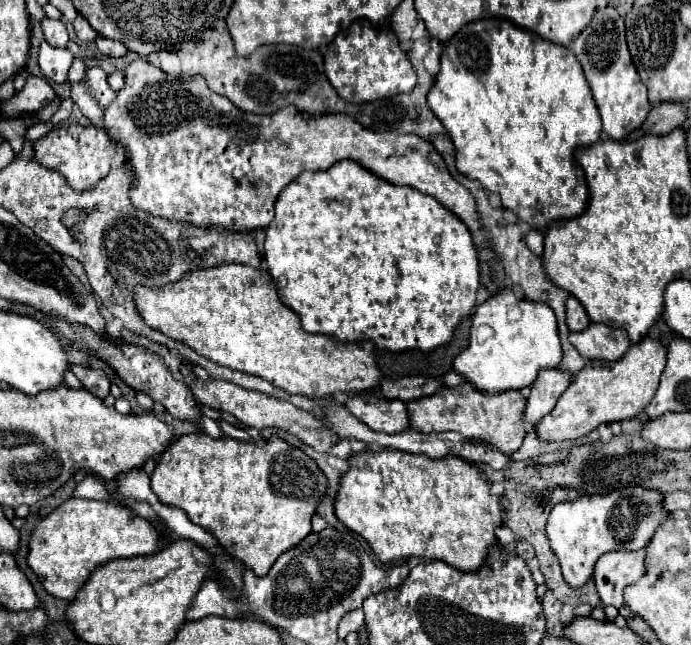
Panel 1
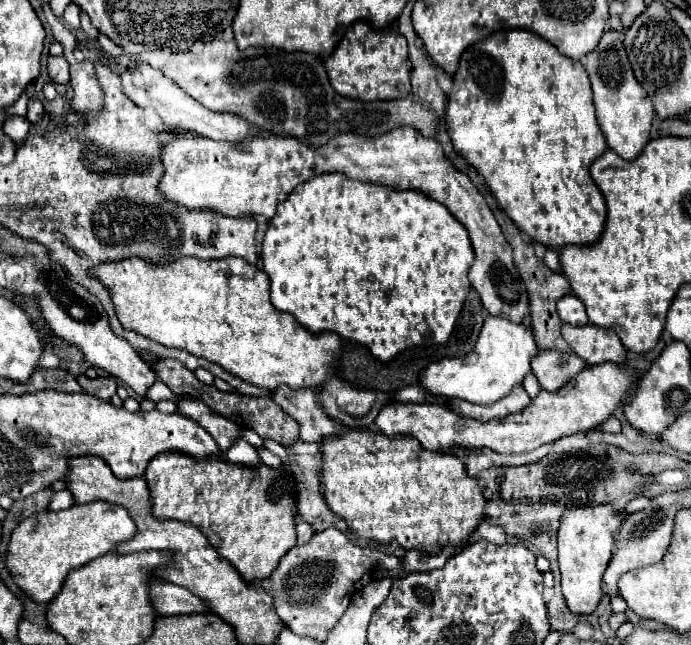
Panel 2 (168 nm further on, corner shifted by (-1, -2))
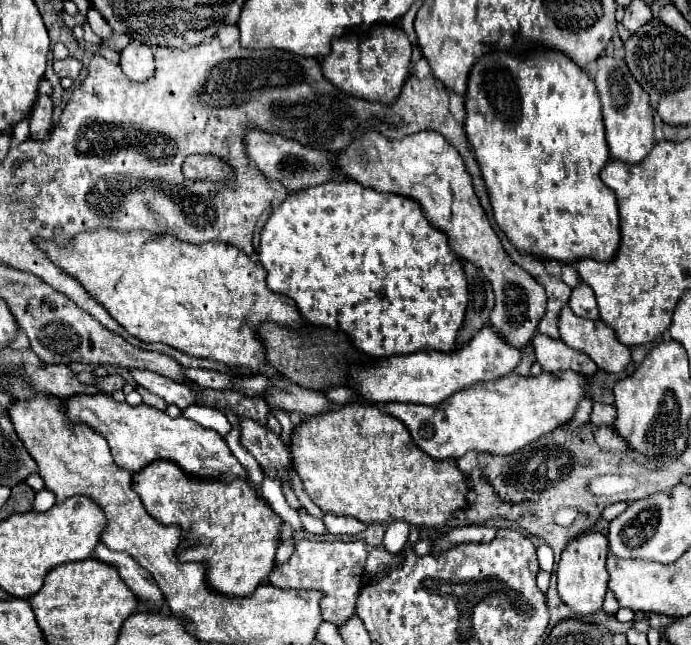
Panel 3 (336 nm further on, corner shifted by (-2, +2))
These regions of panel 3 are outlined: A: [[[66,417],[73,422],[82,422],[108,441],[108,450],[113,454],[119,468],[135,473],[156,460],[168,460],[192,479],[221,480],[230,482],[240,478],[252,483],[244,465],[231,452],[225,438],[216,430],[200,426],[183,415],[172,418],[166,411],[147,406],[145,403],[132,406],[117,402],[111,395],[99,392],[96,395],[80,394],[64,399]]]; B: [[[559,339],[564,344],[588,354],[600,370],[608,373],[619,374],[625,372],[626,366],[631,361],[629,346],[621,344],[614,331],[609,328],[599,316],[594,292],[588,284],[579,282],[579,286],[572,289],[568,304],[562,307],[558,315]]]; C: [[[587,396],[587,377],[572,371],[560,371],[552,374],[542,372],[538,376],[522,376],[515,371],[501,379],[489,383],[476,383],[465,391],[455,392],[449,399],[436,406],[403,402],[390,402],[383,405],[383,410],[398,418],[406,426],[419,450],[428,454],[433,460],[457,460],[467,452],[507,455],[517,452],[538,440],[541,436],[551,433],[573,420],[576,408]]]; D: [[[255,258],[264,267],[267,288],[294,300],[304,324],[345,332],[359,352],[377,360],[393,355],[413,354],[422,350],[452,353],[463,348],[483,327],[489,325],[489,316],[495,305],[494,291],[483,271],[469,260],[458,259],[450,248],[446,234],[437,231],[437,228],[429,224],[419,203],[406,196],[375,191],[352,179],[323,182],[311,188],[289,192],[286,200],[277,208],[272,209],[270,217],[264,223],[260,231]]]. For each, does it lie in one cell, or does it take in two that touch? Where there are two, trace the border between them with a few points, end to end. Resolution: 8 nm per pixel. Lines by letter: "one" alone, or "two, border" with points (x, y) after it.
A: one
B: two, border (568, 303), (569, 307), (578, 316), (592, 320), (599, 319)
C: one
D: two, border (461, 259), (460, 265), (466, 281), (468, 300), (465, 314), (456, 336), (457, 348)

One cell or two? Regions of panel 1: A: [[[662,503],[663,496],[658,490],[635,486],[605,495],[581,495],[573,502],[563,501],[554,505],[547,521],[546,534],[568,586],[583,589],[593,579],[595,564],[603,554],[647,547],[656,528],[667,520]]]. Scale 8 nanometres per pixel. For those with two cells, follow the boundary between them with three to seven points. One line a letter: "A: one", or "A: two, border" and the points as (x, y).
A: one

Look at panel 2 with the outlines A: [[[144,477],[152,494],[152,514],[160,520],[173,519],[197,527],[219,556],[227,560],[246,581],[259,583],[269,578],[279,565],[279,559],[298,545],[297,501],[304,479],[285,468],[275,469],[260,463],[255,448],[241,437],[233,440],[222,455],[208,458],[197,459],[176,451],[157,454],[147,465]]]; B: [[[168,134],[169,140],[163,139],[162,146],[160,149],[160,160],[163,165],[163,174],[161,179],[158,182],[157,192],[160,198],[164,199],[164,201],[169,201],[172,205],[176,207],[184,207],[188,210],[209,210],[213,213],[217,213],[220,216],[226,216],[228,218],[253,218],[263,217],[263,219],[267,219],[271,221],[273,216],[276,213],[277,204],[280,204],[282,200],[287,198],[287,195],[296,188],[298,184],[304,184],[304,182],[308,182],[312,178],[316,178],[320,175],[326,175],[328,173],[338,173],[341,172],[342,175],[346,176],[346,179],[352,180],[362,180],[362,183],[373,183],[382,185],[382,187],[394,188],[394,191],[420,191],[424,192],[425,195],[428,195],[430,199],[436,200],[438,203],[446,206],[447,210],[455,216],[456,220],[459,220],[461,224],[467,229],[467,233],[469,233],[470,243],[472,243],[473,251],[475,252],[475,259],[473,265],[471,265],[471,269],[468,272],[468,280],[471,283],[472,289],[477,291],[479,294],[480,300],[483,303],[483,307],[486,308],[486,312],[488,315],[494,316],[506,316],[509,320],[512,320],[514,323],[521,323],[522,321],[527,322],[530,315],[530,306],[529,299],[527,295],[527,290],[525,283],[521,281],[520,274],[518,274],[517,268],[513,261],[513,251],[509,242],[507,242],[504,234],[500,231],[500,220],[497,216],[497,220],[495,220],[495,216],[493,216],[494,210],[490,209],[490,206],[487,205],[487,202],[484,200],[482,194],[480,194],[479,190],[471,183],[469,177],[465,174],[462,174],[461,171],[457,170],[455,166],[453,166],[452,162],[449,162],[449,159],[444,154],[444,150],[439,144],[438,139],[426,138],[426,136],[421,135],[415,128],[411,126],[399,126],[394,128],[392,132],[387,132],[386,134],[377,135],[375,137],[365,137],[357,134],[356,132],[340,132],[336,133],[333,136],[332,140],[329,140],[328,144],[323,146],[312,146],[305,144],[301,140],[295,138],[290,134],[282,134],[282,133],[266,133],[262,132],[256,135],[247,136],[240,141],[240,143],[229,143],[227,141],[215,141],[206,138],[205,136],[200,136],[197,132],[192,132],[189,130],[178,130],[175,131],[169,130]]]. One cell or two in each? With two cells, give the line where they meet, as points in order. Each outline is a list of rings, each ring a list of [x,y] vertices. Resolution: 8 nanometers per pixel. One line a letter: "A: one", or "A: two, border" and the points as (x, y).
A: two, border (221, 455), (234, 463), (250, 466), (260, 464)
B: one

